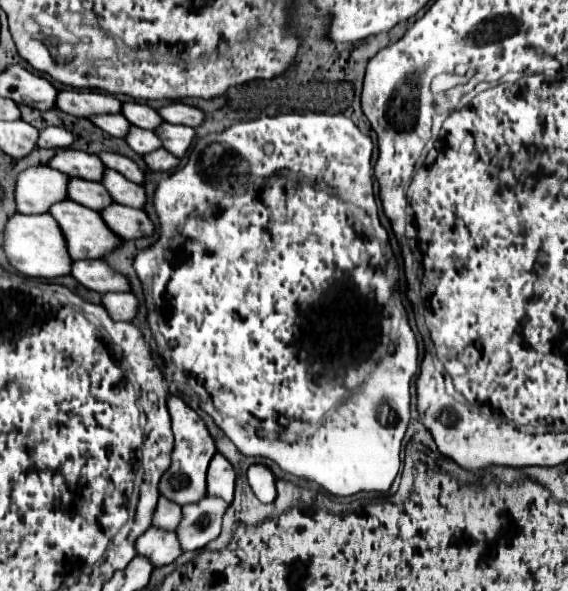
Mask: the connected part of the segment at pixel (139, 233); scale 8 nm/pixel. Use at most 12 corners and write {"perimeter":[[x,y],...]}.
{"perimeter":[[111,203],[99,211],[121,239],[149,237],[153,221],[141,209]]}

